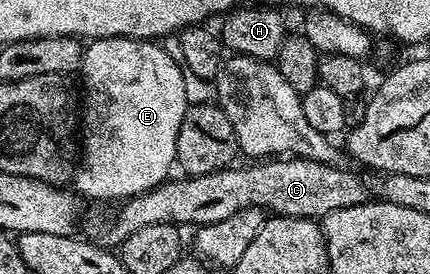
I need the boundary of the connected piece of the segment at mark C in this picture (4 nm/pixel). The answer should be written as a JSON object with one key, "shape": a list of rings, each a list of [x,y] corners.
{"shape":[[[284,156],[279,160],[260,160],[248,165],[252,166],[245,170],[225,168],[215,170],[213,174],[180,176],[177,182],[165,180],[145,194],[127,199],[116,218],[109,220],[99,241],[105,247],[116,248],[126,236],[138,232],[138,228],[146,228],[146,224],[185,222],[191,228],[199,228],[226,220],[226,216],[234,216],[234,212],[249,208],[259,208],[282,218],[323,220],[338,208],[357,206],[370,198],[363,180],[348,170],[339,170],[336,164]]]}

